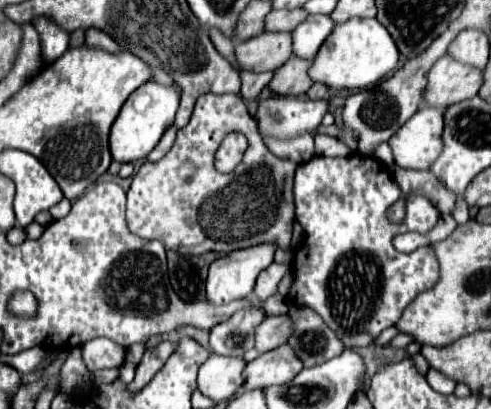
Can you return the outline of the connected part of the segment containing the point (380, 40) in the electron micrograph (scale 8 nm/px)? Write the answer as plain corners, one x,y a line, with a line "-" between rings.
352,18
336,24
332,36
324,40
316,54
308,76
314,82
326,84
330,90
362,90
382,82
388,74
398,68
398,48
388,36
388,30
376,18

